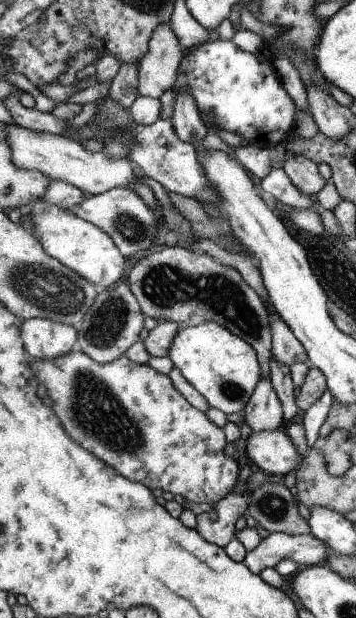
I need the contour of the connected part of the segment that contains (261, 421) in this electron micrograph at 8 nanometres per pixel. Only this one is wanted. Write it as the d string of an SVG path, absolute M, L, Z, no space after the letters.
M270 376L257 382L244 409L244 419L253 432L273 431L285 424L282 403Z

